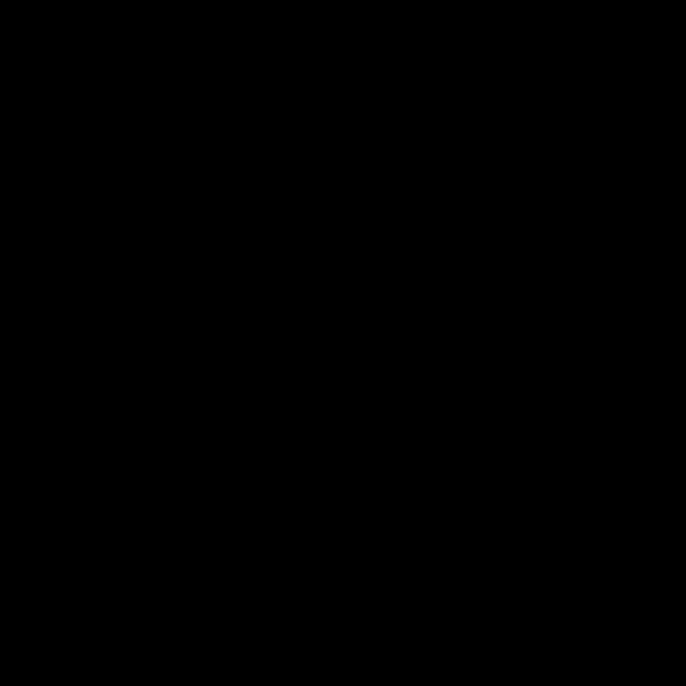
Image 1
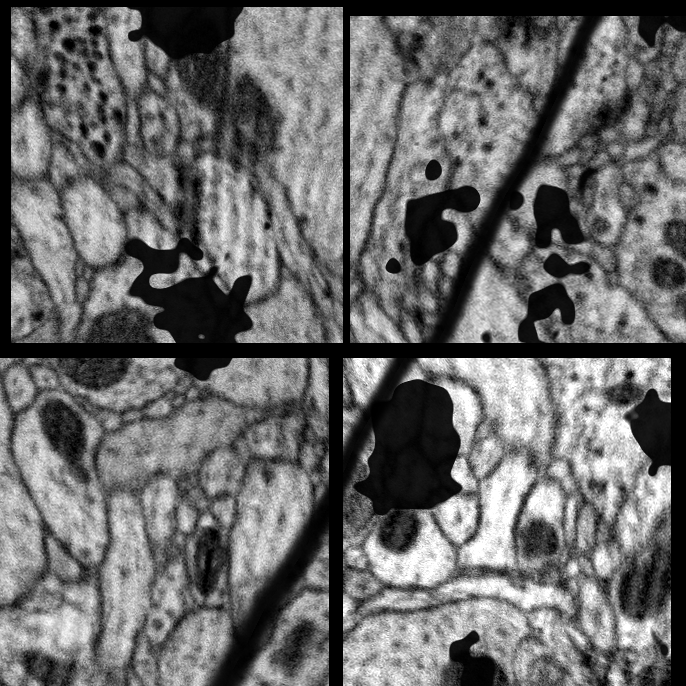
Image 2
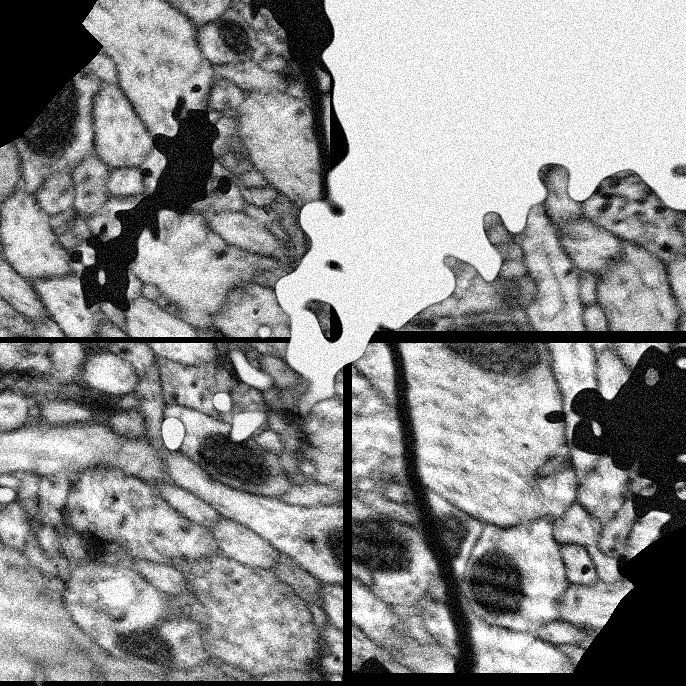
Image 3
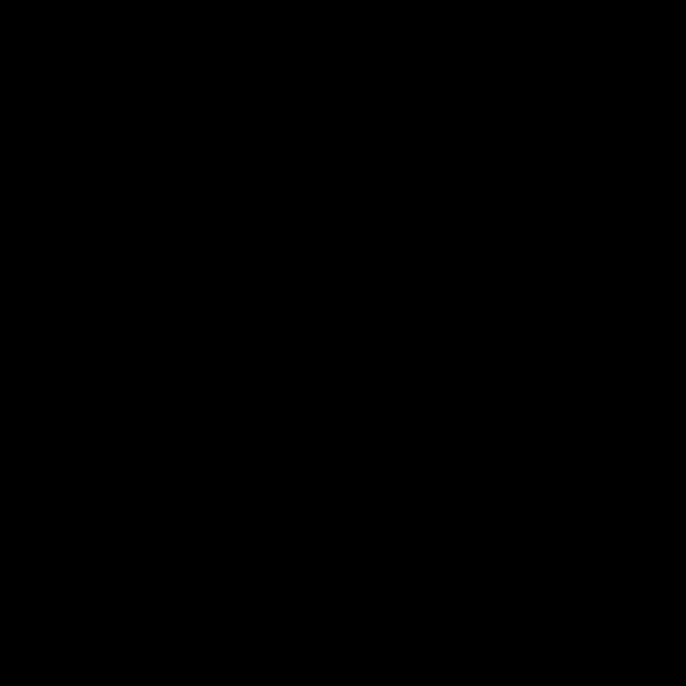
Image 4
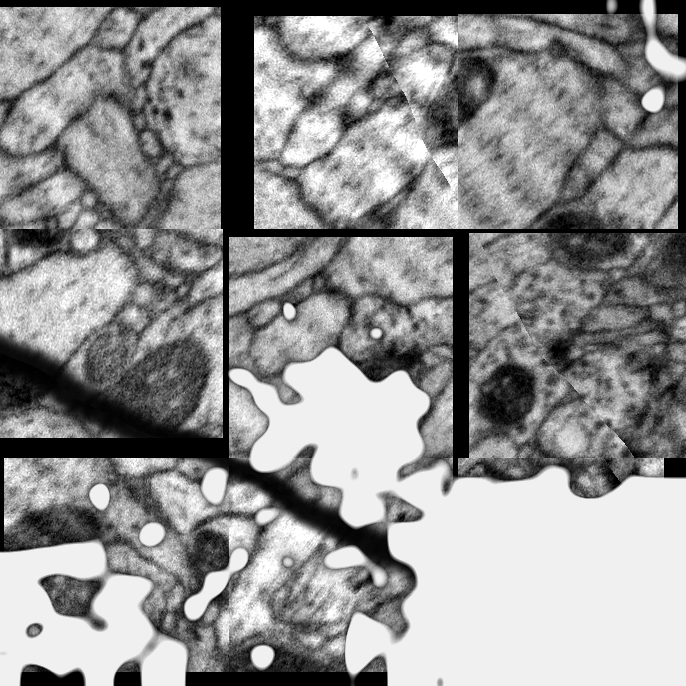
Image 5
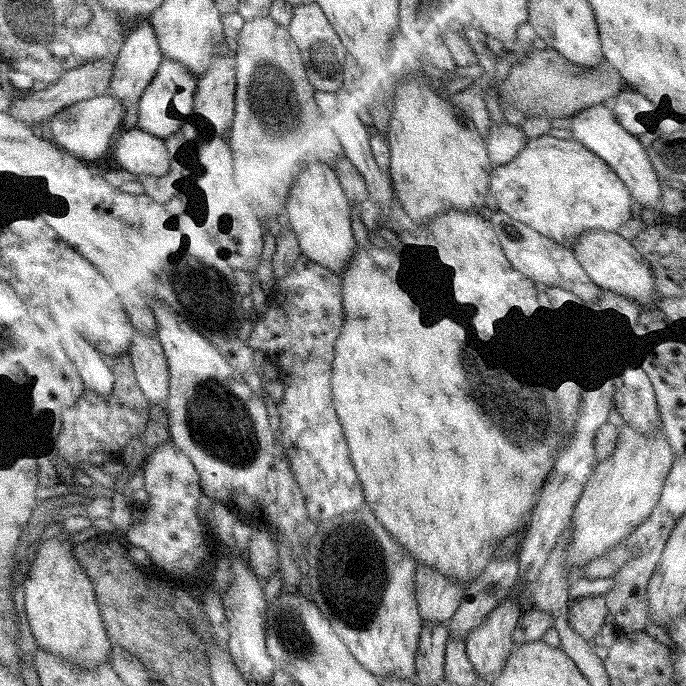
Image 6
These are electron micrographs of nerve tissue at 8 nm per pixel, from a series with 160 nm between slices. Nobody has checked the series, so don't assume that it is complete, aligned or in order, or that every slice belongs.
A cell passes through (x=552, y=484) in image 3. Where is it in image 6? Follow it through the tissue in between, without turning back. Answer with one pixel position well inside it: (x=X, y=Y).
(x=435, y=598)

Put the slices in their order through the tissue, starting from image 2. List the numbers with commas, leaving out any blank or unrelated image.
2, 5, 6, 3

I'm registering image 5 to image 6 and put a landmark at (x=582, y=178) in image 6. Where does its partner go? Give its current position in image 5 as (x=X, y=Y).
(x=177, y=76)

